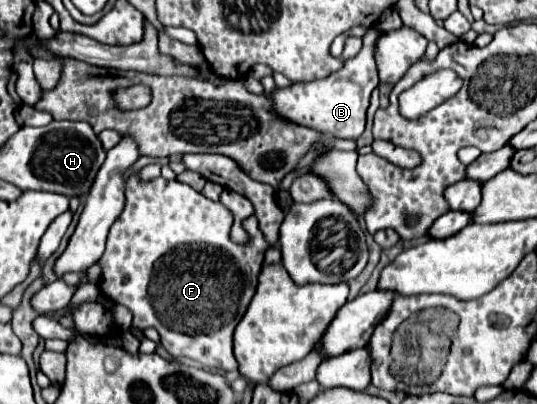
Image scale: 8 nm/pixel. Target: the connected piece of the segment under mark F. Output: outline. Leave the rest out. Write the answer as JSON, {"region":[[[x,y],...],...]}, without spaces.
{"region":[[[133,173],[125,181],[123,213],[111,225],[105,253],[99,259],[101,279],[97,285],[101,295],[111,303],[125,305],[133,313],[135,327],[155,327],[161,335],[161,345],[173,357],[189,357],[209,369],[235,371],[237,361],[233,357],[233,331],[245,315],[251,297],[255,295],[257,275],[269,243],[259,231],[253,215],[243,219],[243,229],[249,235],[245,243],[231,241],[231,225],[231,213],[223,205],[207,199],[203,193],[197,193],[191,185],[167,181],[163,177],[143,181],[139,173]]]}

